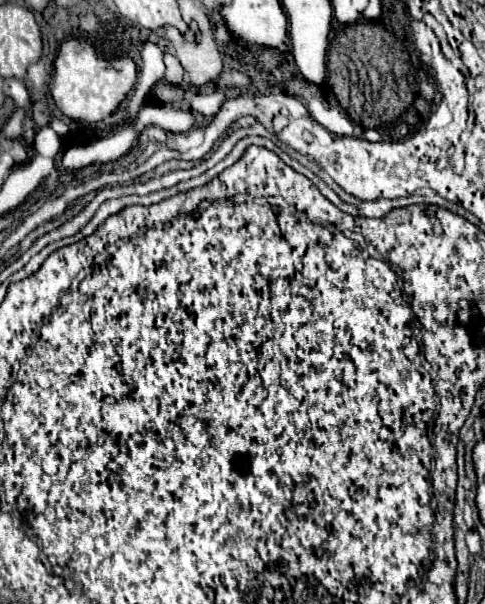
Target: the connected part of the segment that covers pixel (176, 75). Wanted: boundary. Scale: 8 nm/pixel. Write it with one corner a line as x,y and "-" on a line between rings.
165,53
165,65
167,65
167,71
165,71
165,81
167,81
167,83
171,83
171,85
181,85
181,83
183,83
185,69
181,67
179,59
177,59
175,55

